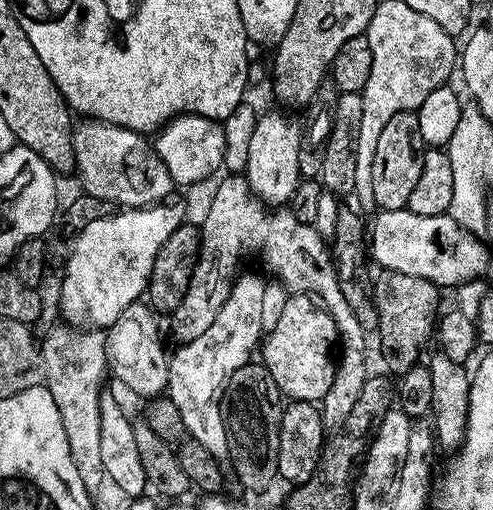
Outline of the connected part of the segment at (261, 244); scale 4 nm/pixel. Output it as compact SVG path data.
M242 174L219 182L218 189L210 196L206 217L200 220L200 231L200 254L194 267L192 282L188 282L188 294L184 294L184 302L180 302L180 306L176 306L169 317L175 341L178 344L192 342L192 338L200 338L200 334L204 334L204 330L208 330L208 326L216 322L216 314L220 314L230 287L239 275L238 267L242 264L242 256L249 252L262 252L262 260L274 271L272 276L275 281L285 284L291 293L317 298L321 307L334 319L334 324L342 324L342 336L337 343L341 351L343 348L350 352L350 356L337 357L332 390L324 394L320 411L323 425L343 425L348 414L352 413L352 408L356 406L368 377L368 334L360 326L356 314L348 307L344 293L340 291L340 282L336 282L336 270L327 241L317 233L313 224L298 222L289 207L278 206L271 210L263 204Z

